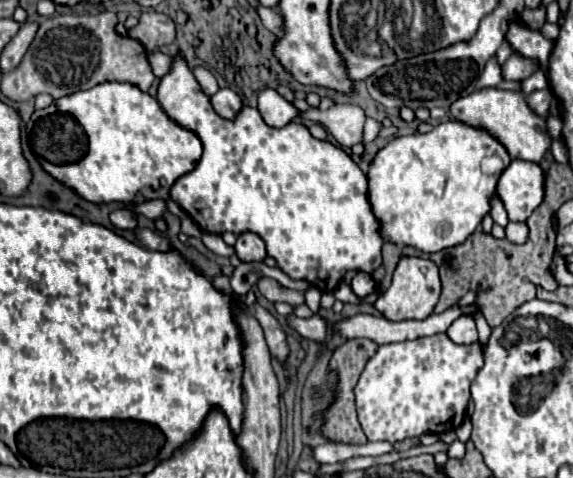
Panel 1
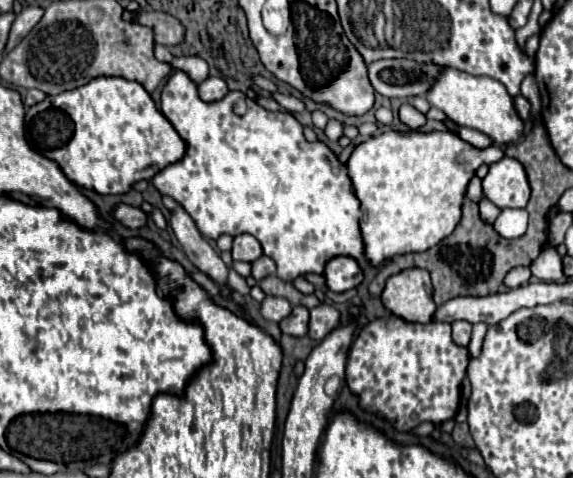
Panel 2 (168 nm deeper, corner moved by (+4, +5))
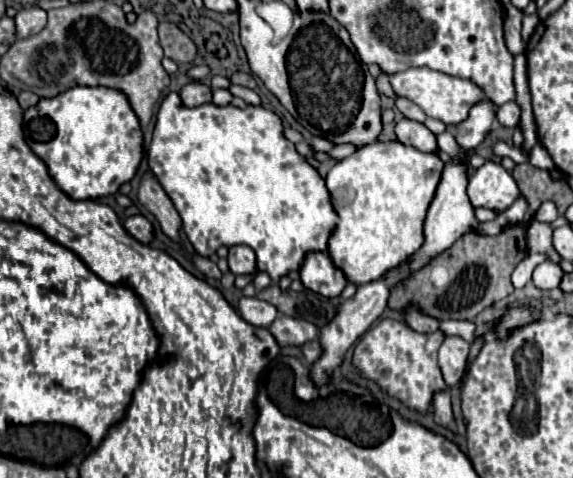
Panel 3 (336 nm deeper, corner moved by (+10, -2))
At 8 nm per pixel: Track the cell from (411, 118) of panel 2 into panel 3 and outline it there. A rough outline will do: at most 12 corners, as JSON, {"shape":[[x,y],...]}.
{"shape":[[403,118],[397,140],[421,152],[437,152],[435,134],[421,122]]}

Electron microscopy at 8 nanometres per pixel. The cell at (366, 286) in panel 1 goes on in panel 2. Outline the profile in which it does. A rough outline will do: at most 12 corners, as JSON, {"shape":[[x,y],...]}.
{"shape":[[335,257],[325,267],[327,287],[335,293],[363,281],[351,257]]}

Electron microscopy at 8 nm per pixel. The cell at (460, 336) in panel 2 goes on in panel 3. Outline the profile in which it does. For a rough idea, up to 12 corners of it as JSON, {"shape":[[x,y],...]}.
{"shape":[[449,336],[439,348],[447,388],[459,384],[467,368],[469,342]]}

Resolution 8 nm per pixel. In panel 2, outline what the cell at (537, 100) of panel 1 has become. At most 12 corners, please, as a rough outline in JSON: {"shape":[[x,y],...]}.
{"shape":[[521,95],[513,99],[523,121],[531,117],[531,103]]}

